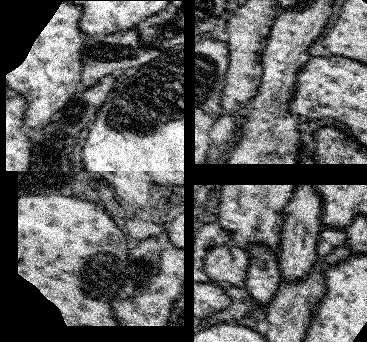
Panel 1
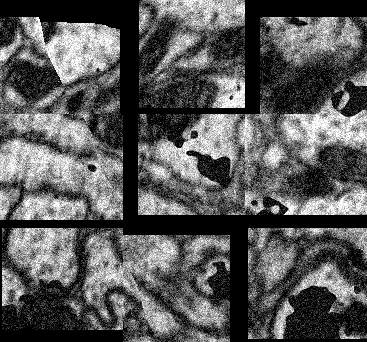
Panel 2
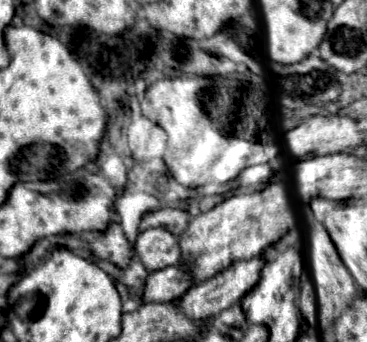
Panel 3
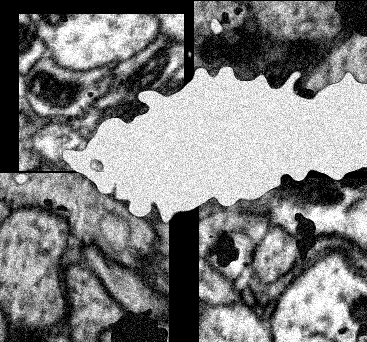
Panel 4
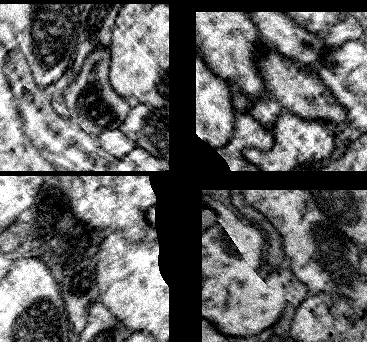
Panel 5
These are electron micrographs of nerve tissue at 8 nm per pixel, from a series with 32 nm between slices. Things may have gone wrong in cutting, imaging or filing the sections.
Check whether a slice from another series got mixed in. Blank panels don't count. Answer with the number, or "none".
none

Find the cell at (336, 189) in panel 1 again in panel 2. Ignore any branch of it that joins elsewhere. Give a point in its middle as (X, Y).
(103, 270)

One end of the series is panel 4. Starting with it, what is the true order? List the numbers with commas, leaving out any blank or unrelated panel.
4, 5, 2, 1, 3

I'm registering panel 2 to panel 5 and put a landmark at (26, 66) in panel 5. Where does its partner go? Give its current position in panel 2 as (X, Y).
(103, 153)

